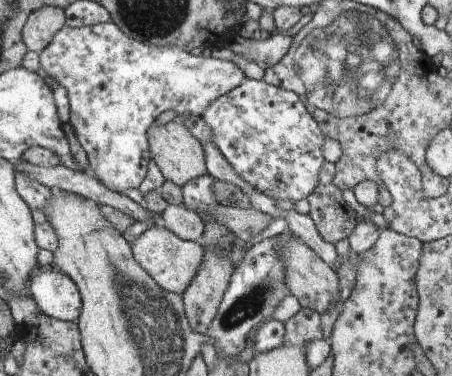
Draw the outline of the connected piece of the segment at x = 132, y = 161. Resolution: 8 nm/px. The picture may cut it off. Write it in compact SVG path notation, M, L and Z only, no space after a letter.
M111 20L83 27L64 26L40 56L44 72L68 92L69 122L87 152L90 173L98 176L110 190L119 193L126 188L137 188L146 178L150 160L148 126L156 122L158 116L167 110L175 110L179 118L188 112L201 116L216 99L239 87L246 79L242 69L232 61L192 55L180 47L156 46L134 40Z

